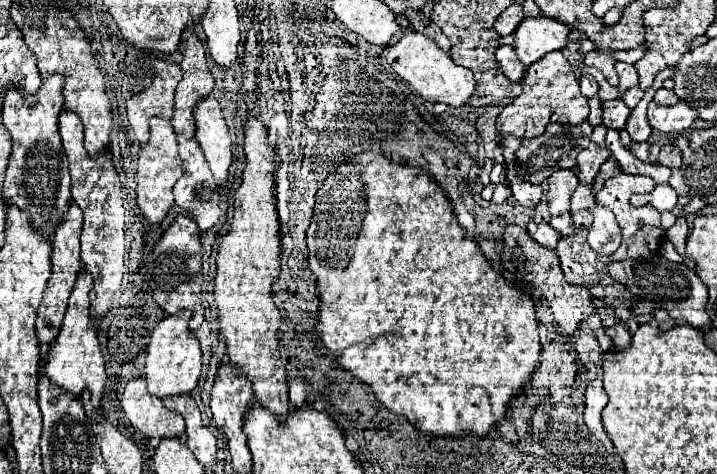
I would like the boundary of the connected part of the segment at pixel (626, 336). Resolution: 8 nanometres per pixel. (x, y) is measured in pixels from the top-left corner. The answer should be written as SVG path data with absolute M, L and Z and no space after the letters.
M614 324L614 326L606 328L606 334L612 338L612 342L614 342L618 348L630 346L632 336L630 336L630 332L628 332L628 328L626 328L624 324Z

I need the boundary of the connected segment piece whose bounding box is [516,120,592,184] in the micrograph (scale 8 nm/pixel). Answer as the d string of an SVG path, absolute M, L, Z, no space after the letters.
M588 120L582 122L582 124L576 124L576 126L572 126L572 124L550 124L542 136L522 140L522 146L516 154L518 172L524 172L524 176L530 182L534 182L534 184L540 182L542 184L544 180L548 180L548 176L554 170L576 166L576 156L578 156L578 152L588 148L590 136L592 136L592 126L590 126Z

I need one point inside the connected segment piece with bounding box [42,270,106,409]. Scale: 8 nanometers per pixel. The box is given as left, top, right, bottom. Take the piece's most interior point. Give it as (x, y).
(74, 361)

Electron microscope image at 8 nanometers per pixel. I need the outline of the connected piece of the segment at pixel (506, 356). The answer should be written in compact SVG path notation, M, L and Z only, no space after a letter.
M358 152L354 154L352 162L348 162L346 180L350 180L350 200L366 200L366 206L360 210L364 212L362 216L366 218L366 226L364 230L362 226L358 226L358 238L354 238L354 250L350 250L350 258L346 258L346 266L326 266L326 262L318 262L318 258L314 258L314 254L310 252L296 252L294 256L288 256L288 264L292 264L292 272L296 276L302 276L310 284L312 290L320 292L318 296L320 296L322 310L320 310L320 320L316 324L316 330L320 332L322 342L334 356L338 356L340 364L348 372L352 372L356 378L372 386L376 398L388 410L402 414L418 430L424 430L436 436L458 436L462 432L486 436L490 428L506 416L508 402L522 388L526 374L536 368L536 362L540 356L540 342L538 342L538 320L536 320L532 298L526 292L510 286L502 274L492 270L490 262L484 258L476 240L458 224L458 218L450 200L446 198L442 188L434 182L434 178L430 178L428 174L408 164L396 164L380 152Z

